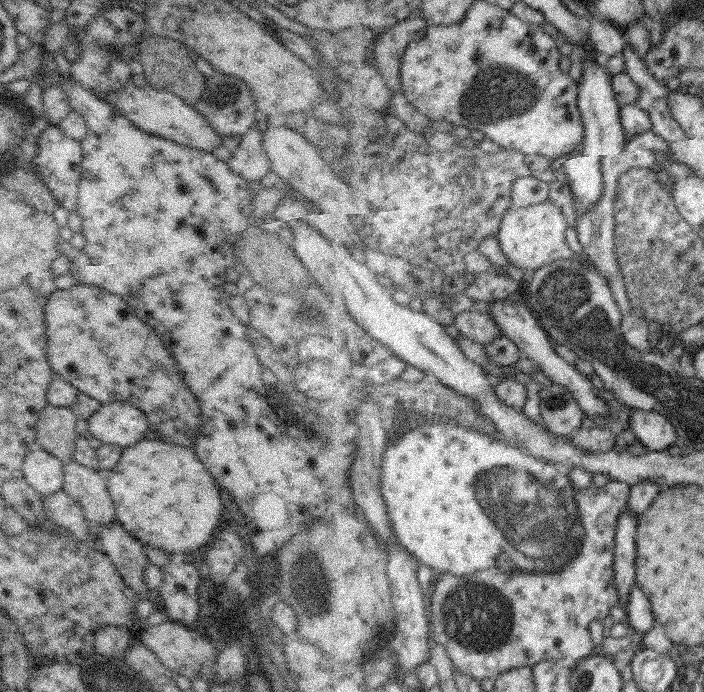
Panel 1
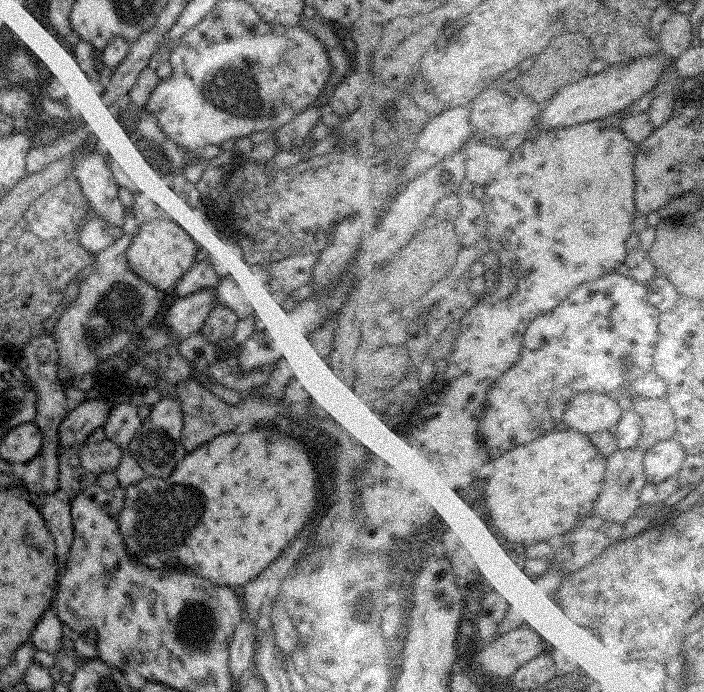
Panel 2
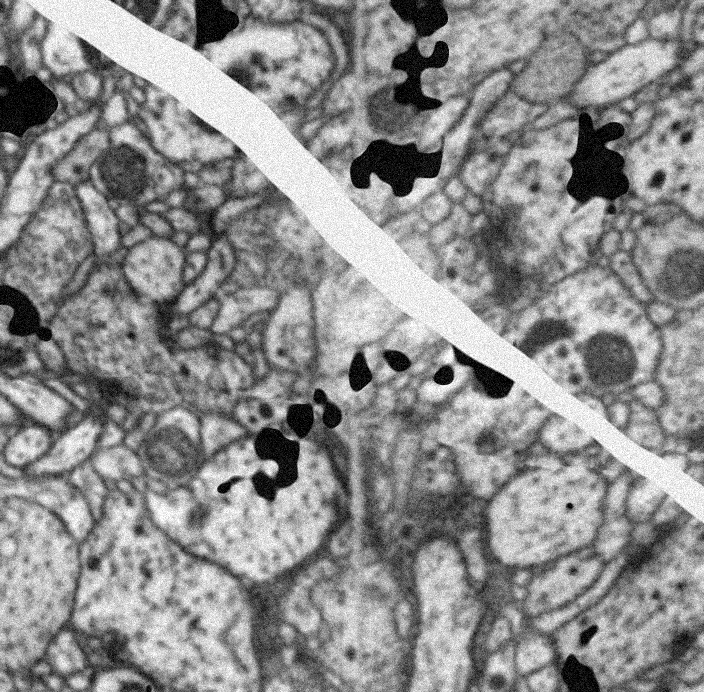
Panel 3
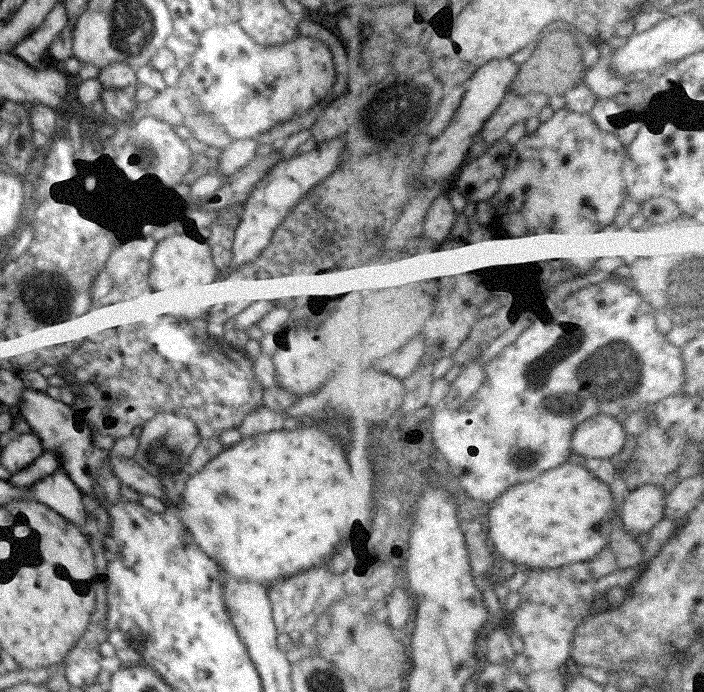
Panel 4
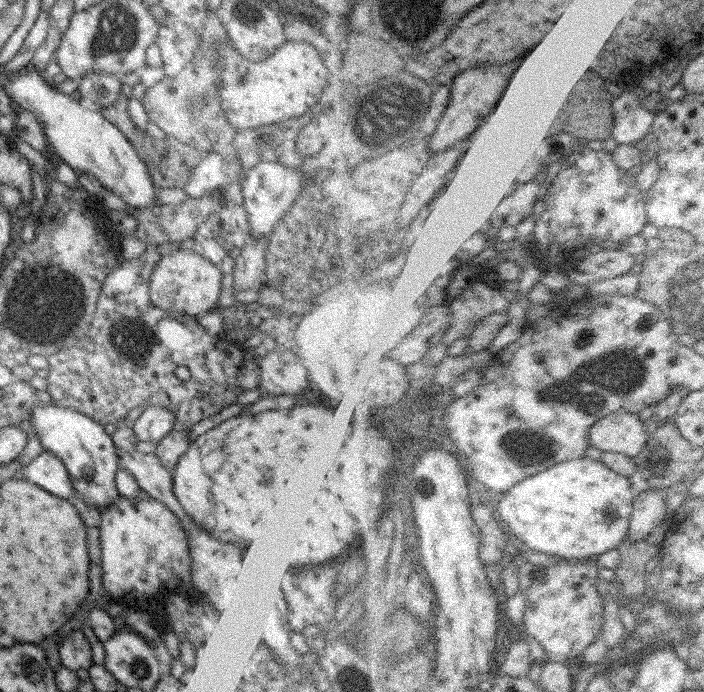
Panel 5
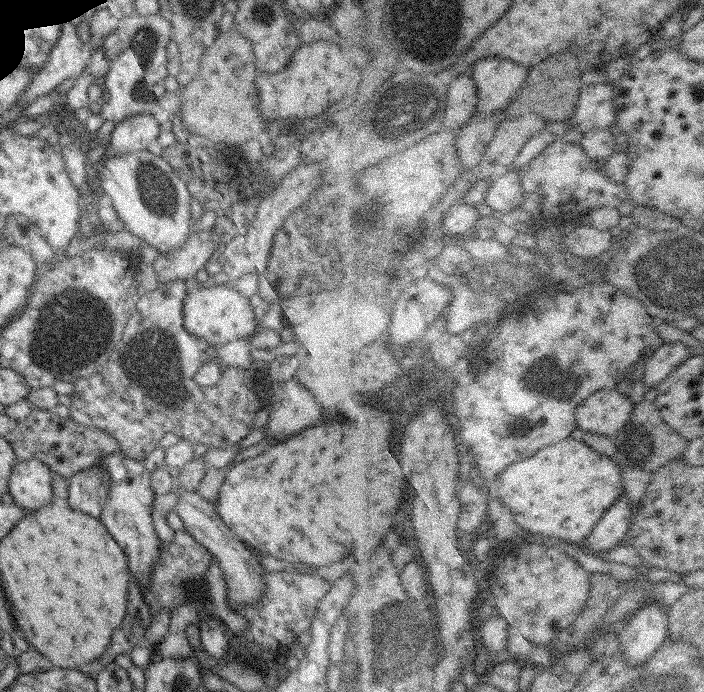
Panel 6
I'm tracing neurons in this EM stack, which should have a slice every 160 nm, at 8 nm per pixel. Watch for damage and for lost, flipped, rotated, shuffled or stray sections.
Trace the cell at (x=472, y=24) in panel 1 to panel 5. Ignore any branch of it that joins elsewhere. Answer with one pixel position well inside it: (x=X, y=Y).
(x=291, y=83)

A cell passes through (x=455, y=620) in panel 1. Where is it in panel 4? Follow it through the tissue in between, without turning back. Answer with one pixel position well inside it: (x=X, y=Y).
(x=164, y=590)

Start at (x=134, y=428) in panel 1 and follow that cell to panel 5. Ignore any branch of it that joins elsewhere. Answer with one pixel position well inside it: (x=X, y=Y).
(x=624, y=432)

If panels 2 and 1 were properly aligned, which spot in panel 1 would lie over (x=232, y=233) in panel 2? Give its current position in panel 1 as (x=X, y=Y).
(x=464, y=240)

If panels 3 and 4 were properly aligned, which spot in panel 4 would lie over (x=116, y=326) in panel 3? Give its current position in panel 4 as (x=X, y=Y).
(x=133, y=331)

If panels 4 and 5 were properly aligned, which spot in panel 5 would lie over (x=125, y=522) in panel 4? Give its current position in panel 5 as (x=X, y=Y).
(x=105, y=499)

